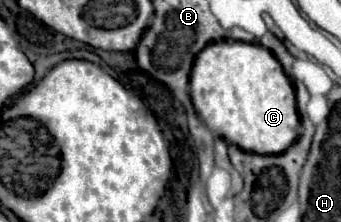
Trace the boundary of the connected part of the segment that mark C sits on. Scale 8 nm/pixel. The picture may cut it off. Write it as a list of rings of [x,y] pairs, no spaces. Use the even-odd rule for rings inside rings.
[[[223,40],[207,44],[191,70],[191,100],[209,130],[255,154],[279,154],[299,136],[295,90],[279,60],[261,44]]]

